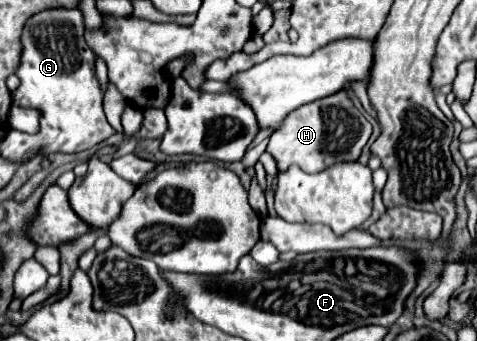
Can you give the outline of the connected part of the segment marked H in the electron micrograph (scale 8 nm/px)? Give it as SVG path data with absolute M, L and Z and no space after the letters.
M341 90L287 114L281 126L271 134L267 152L275 158L279 172L285 172L293 164L305 172L321 172L339 162L357 162L369 136L371 124Z

